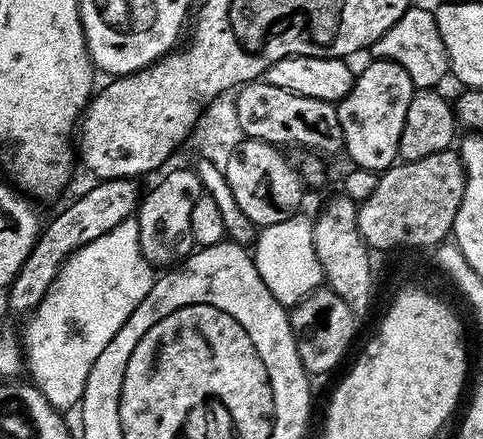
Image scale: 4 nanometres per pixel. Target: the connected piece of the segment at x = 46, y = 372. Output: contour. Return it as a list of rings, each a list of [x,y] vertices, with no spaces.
[[[134,218],[88,242],[60,265],[48,294],[29,313],[30,321],[20,332],[29,379],[55,410],[66,414],[69,408],[81,405],[92,362],[100,358],[116,330],[128,322],[128,314],[144,302],[155,279],[155,269],[142,256],[138,222]]]

